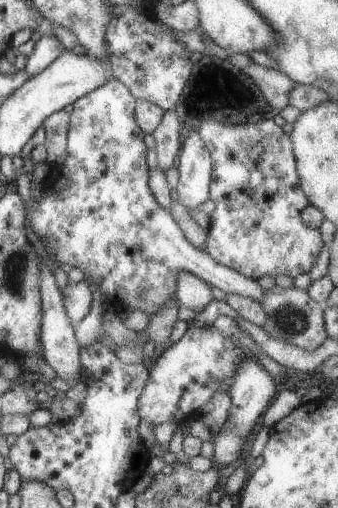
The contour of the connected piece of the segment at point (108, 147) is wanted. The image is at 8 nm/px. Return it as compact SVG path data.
M113 77L113 78L111 78L111 79L110 79L110 80L109 80L109 81L108 81L108 82L107 82L107 83L106 83L106 84L105 84L105 85L104 85L104 86L101 86L101 87L99 87L99 88L97 88L97 89L96 89L96 90L93 90L93 91L92 91L92 92L91 92L91 93L90 93L90 94L87 94L87 95L86 95L86 96L83 96L83 97L80 97L80 98L79 98L79 99L78 99L78 100L77 100L77 101L75 101L75 103L74 103L74 109L73 109L73 111L72 111L72 113L71 113L71 114L70 114L70 126L69 126L69 129L68 129L68 154L67 154L67 157L66 157L66 158L65 158L65 159L64 159L64 162L63 162L63 165L62 165L62 166L61 166L61 167L51 167L51 168L50 168L50 170L49 170L49 173L48 173L48 175L47 175L47 177L46 177L46 178L45 178L45 180L44 180L44 181L43 181L43 182L42 182L42 183L43 183L43 189L42 189L42 195L43 195L43 200L42 200L42 201L41 201L41 202L37 202L37 201L36 201L36 200L35 200L35 199L34 199L34 196L33 196L33 195L32 195L32 198L33 198L33 200L34 200L34 201L35 201L35 203L34 203L34 206L35 206L35 210L34 210L34 211L33 211L33 213L31 213L31 216L30 216L30 221L31 221L31 222L30 222L30 226L31 226L31 227L32 227L32 230L33 230L33 231L34 231L34 232L35 232L35 233L36 233L36 234L38 234L38 235L40 235L40 236L41 236L41 238L42 238L42 239L43 239L43 240L44 240L44 241L43 241L43 243L44 243L44 242L46 242L46 243L47 243L47 245L49 245L49 247L50 247L50 249L51 249L51 251L52 251L52 252L53 252L53 253L54 253L54 254L55 254L55 257L56 257L56 259L57 259L57 260L58 260L58 261L59 261L59 262L60 262L60 263L68 263L68 264L69 264L69 265L71 265L71 267L78 267L78 268L79 268L79 269L81 269L81 271L82 271L82 272L83 272L83 273L84 273L84 276L85 276L85 280L86 280L86 281L87 281L87 283L89 283L89 282L95 282L95 283L96 283L96 284L99 284L99 285L100 285L100 288L101 288L101 289L102 289L102 290L103 290L103 293L104 293L104 296L105 296L105 297L106 297L106 298L107 298L107 299L108 299L108 305L109 305L109 306L115 306L115 307L117 307L117 308L118 308L118 309L125 309L125 307L126 307L126 305L127 305L127 308L131 308L131 309L132 309L132 311L133 311L133 310L136 310L136 309L139 309L139 310L142 310L142 311L143 311L143 312L144 312L144 313L145 313L145 314L147 314L147 315L149 315L149 316L152 316L152 315L153 315L153 314L154 314L154 313L155 313L155 312L157 312L157 311L158 311L158 309L159 309L159 308L161 308L161 307L162 307L162 305L165 305L165 304L170 304L170 301L171 301L171 300L174 300L174 299L175 299L175 293L176 293L176 289L177 289L177 280L176 280L176 275L177 275L177 272L189 272L189 273L191 273L191 272L193 272L193 275L196 275L196 276L199 276L199 277L201 277L201 279L204 279L204 280L205 280L205 281L206 281L206 282L208 282L208 283L209 283L209 284L210 284L210 285L211 285L211 286L215 286L215 287L216 287L216 288L219 288L219 289L222 289L222 290L223 290L223 291L224 291L224 292L225 292L225 293L226 293L226 294L230 294L230 293L234 293L234 294L241 294L241 295L243 295L243 297L250 297L250 298L251 298L251 299L254 299L254 300L255 300L255 301L258 301L258 302L259 302L259 303L261 303L261 302L263 302L263 298L264 298L264 291L265 291L265 290L264 290L264 289L262 289L262 288L261 288L261 287L260 287L260 286L259 286L259 283L258 283L258 282L257 282L257 280L254 280L254 279L251 279L251 278L248 278L248 277L247 277L247 276L244 276L244 275L243 275L243 274L240 274L240 273L239 273L239 272L236 272L236 271L235 271L235 270L232 270L232 269L229 269L229 268L228 268L228 267L227 267L227 266L224 266L224 265L221 265L221 264L220 264L220 263L217 263L217 262L216 262L216 261L215 261L215 260L214 260L214 259L213 259L213 258L212 258L212 257L211 257L211 256L210 256L210 255L209 255L209 254L208 254L208 253L207 253L207 252L206 252L206 251L205 251L205 250L201 250L201 249L199 249L199 248L196 248L196 247L194 247L194 246L193 246L193 244L191 244L191 242L189 242L189 240L187 240L187 239L186 239L186 238L185 238L185 235L184 235L184 234L183 234L183 232L182 232L182 231L181 231L181 229L180 229L180 228L179 228L179 225L178 225L178 224L177 224L177 222L175 222L175 220L173 220L173 216L171 216L171 214L170 214L170 213L169 213L169 212L168 212L168 211L167 211L167 210L166 210L166 209L163 209L163 206L162 206L162 205L159 205L159 204L158 204L158 203L157 203L157 202L156 202L156 201L155 201L155 197L153 197L153 196L152 196L152 193L151 193L151 189L149 189L149 188L148 188L148 187L149 187L149 184L148 184L148 181L149 181L149 178L150 178L150 171L149 171L149 168L148 168L148 166L147 166L147 159L146 159L146 158L145 158L145 157L147 157L147 150L148 150L148 149L147 149L147 147L146 147L146 146L145 146L145 142L143 142L143 137L144 137L144 133L143 133L143 130L142 130L142 129L141 129L141 128L140 128L140 127L139 127L139 126L138 126L138 125L137 125L137 122L136 122L136 117L135 117L135 112L134 112L134 111L135 111L135 108L136 108L136 103L137 103L137 99L136 99L136 97L135 97L135 96L134 96L134 95L133 95L133 94L132 94L132 93L131 93L131 91L129 91L129 88L128 88L128 87L127 87L127 86L126 86L126 85L123 85L123 83L121 83L121 82L120 82L120 81L119 81L119 80L118 80L118 79L115 79L115 78L114 78L114 77Z

